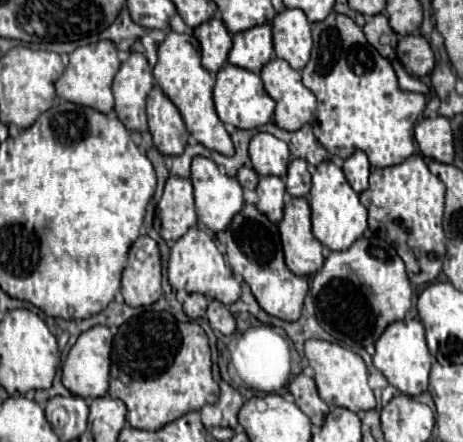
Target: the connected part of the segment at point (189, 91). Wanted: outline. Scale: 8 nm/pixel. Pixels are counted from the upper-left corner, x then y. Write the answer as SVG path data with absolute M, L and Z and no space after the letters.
M167 32L165 40L159 44L159 52L157 52L157 64L153 68L153 76L155 82L159 84L159 88L165 92L165 96L179 108L183 122L187 126L187 132L201 142L203 146L207 146L209 150L215 150L219 154L225 156L233 156L233 144L231 138L223 126L223 122L219 120L215 106L213 106L213 86L215 80L213 76L201 66L201 52L195 48L195 38L189 34L177 34L177 32Z

